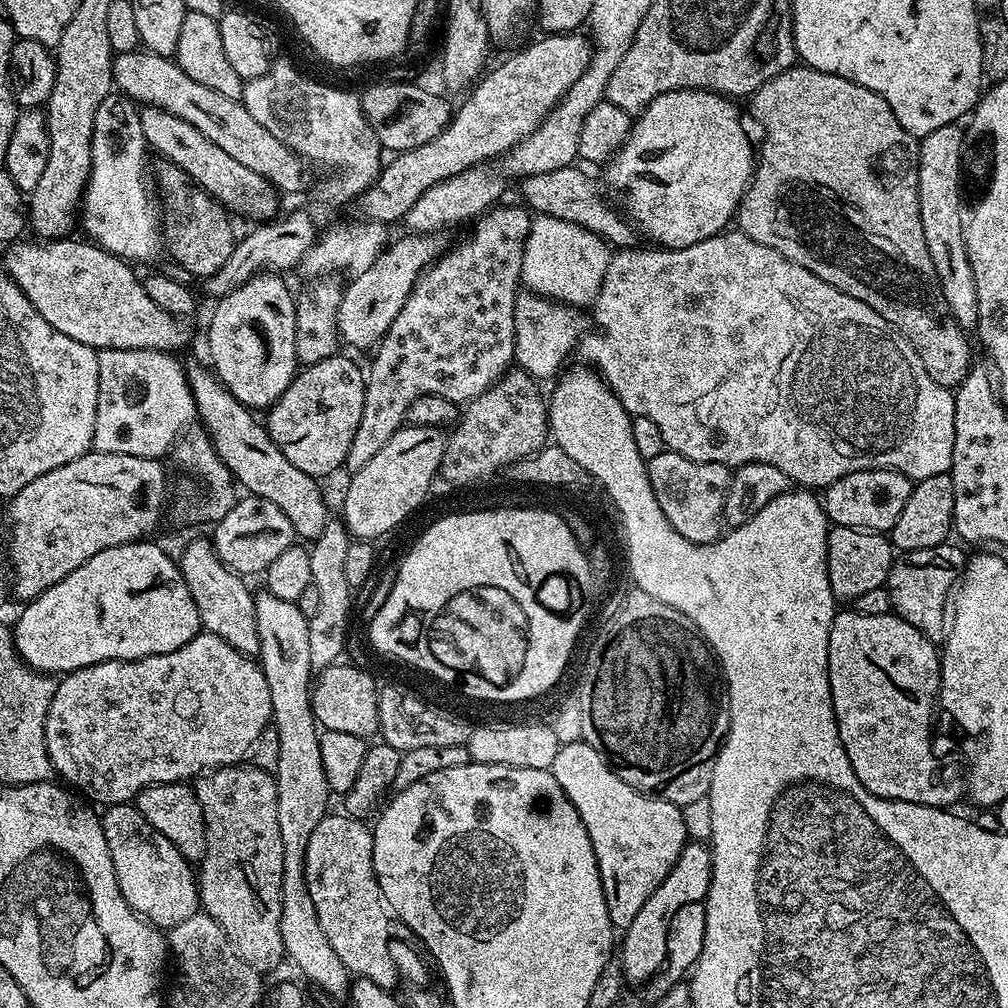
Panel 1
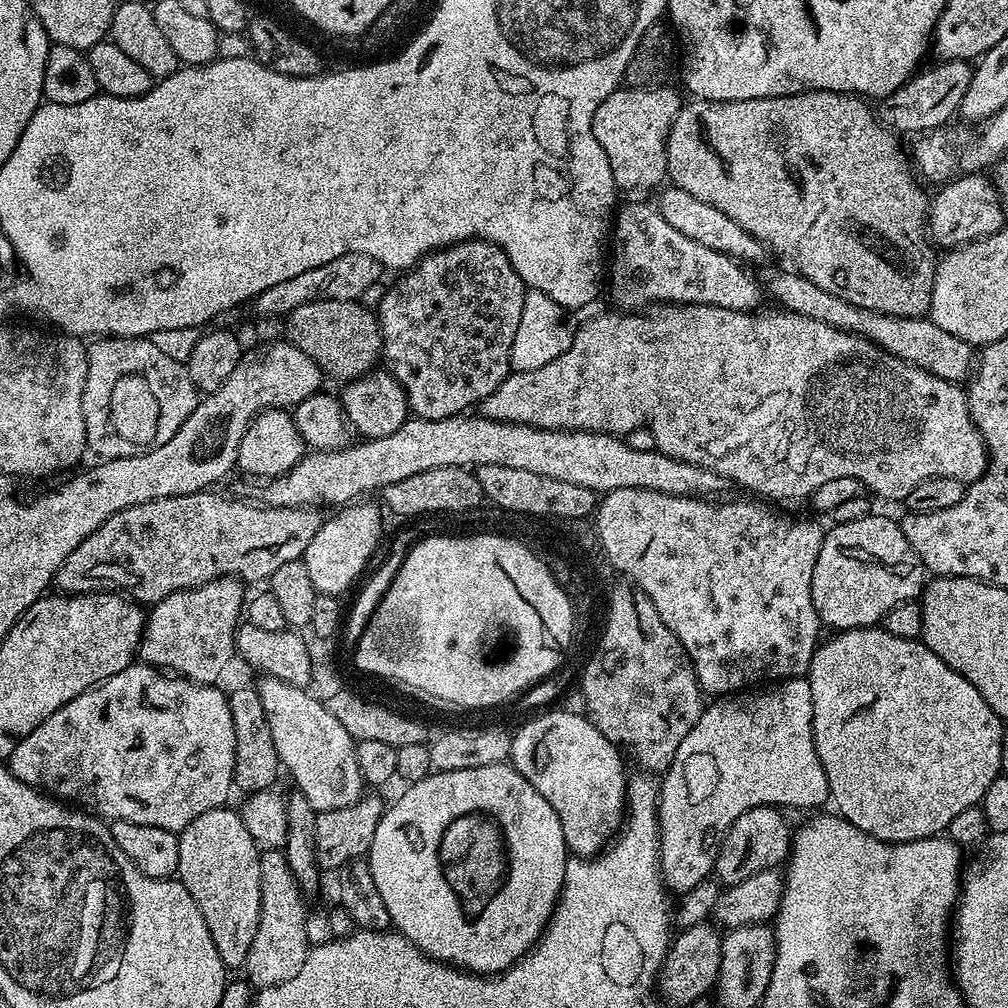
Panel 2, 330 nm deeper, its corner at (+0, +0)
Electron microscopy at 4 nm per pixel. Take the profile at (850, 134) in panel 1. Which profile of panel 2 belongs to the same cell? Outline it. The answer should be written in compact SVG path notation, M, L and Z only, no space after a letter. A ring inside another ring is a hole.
M799 92L793 96L771 96L761 100L693 99L691 103L685 103L681 107L668 135L667 179L675 187L686 190L686 194L694 194L694 198L714 206L714 210L722 210L726 218L732 218L734 222L738 222L738 226L742 226L742 230L754 234L754 238L758 238L765 249L772 251L773 248L778 255L785 256L789 260L787 263L795 271L810 278L814 286L822 286L822 290L827 293L836 294L838 298L854 306L862 306L862 310L874 310L887 316L914 318L929 315L928 307L932 301L934 274L938 263L937 253L932 253L934 248L926 231L930 196L924 193L925 185L918 179L909 153L900 145L901 137L881 124L879 115L873 109L871 112L861 97L847 92Z

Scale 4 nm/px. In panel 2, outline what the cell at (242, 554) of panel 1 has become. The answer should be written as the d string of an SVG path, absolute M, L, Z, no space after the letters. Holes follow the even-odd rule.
M223 576L220 580L211 580L197 588L183 588L180 592L172 592L166 598L162 598L156 604L151 605L150 611L146 616L144 626L144 636L140 640L138 656L143 663L149 664L152 668L159 668L169 674L183 676L185 680L193 680L196 684L216 684L219 681L219 676L228 668L228 663L231 662L232 656L237 655L236 651L236 629L242 620L242 613L246 608L246 595L244 596L245 585L241 583L235 576Z

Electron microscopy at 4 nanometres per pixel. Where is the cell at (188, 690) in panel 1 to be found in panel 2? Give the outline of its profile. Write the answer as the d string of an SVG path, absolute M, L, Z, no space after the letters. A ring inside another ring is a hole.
M133 662L126 670L114 674L106 682L90 688L78 698L66 702L42 726L38 726L13 750L10 757L12 775L17 776L22 782L26 782L31 788L39 790L53 798L59 798L64 802L77 800L81 809L103 818L105 821L125 820L126 822L138 822L142 826L158 826L162 830L170 830L179 833L198 814L206 814L206 810L214 810L225 803L224 800L231 792L234 792L232 775L234 774L234 718L230 718L230 706L227 695L219 692L216 684L196 684L193 680L185 680L183 676L169 674L159 668L152 668L143 662Z

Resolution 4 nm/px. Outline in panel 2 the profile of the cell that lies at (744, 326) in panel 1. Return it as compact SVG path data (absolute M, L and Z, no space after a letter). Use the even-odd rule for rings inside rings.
M660 304L649 307L647 311L611 311L586 321L581 328L579 325L572 333L570 346L565 352L558 354L554 362L538 366L538 370L513 371L509 374L502 382L502 386L498 386L498 390L494 390L494 394L490 394L490 398L484 400L483 415L490 420L501 420L503 424L529 424L535 428L563 432L605 432L621 438L627 437L628 432L635 428L649 428L656 439L657 449L670 458L678 458L682 462L714 470L733 485L741 484L752 491L749 493L768 502L796 500L799 496L811 497L813 488L822 486L822 482L831 482L833 478L854 478L873 497L876 495L884 500L902 502L908 497L910 490L926 482L926 478L958 478L967 486L973 480L982 478L986 470L988 451L982 434L970 418L965 389L959 383L938 378L882 350L877 344L858 334L838 330L834 326L828 326L826 322L814 322L814 318L806 318L802 314L794 314L787 310L743 312L709 304Z

